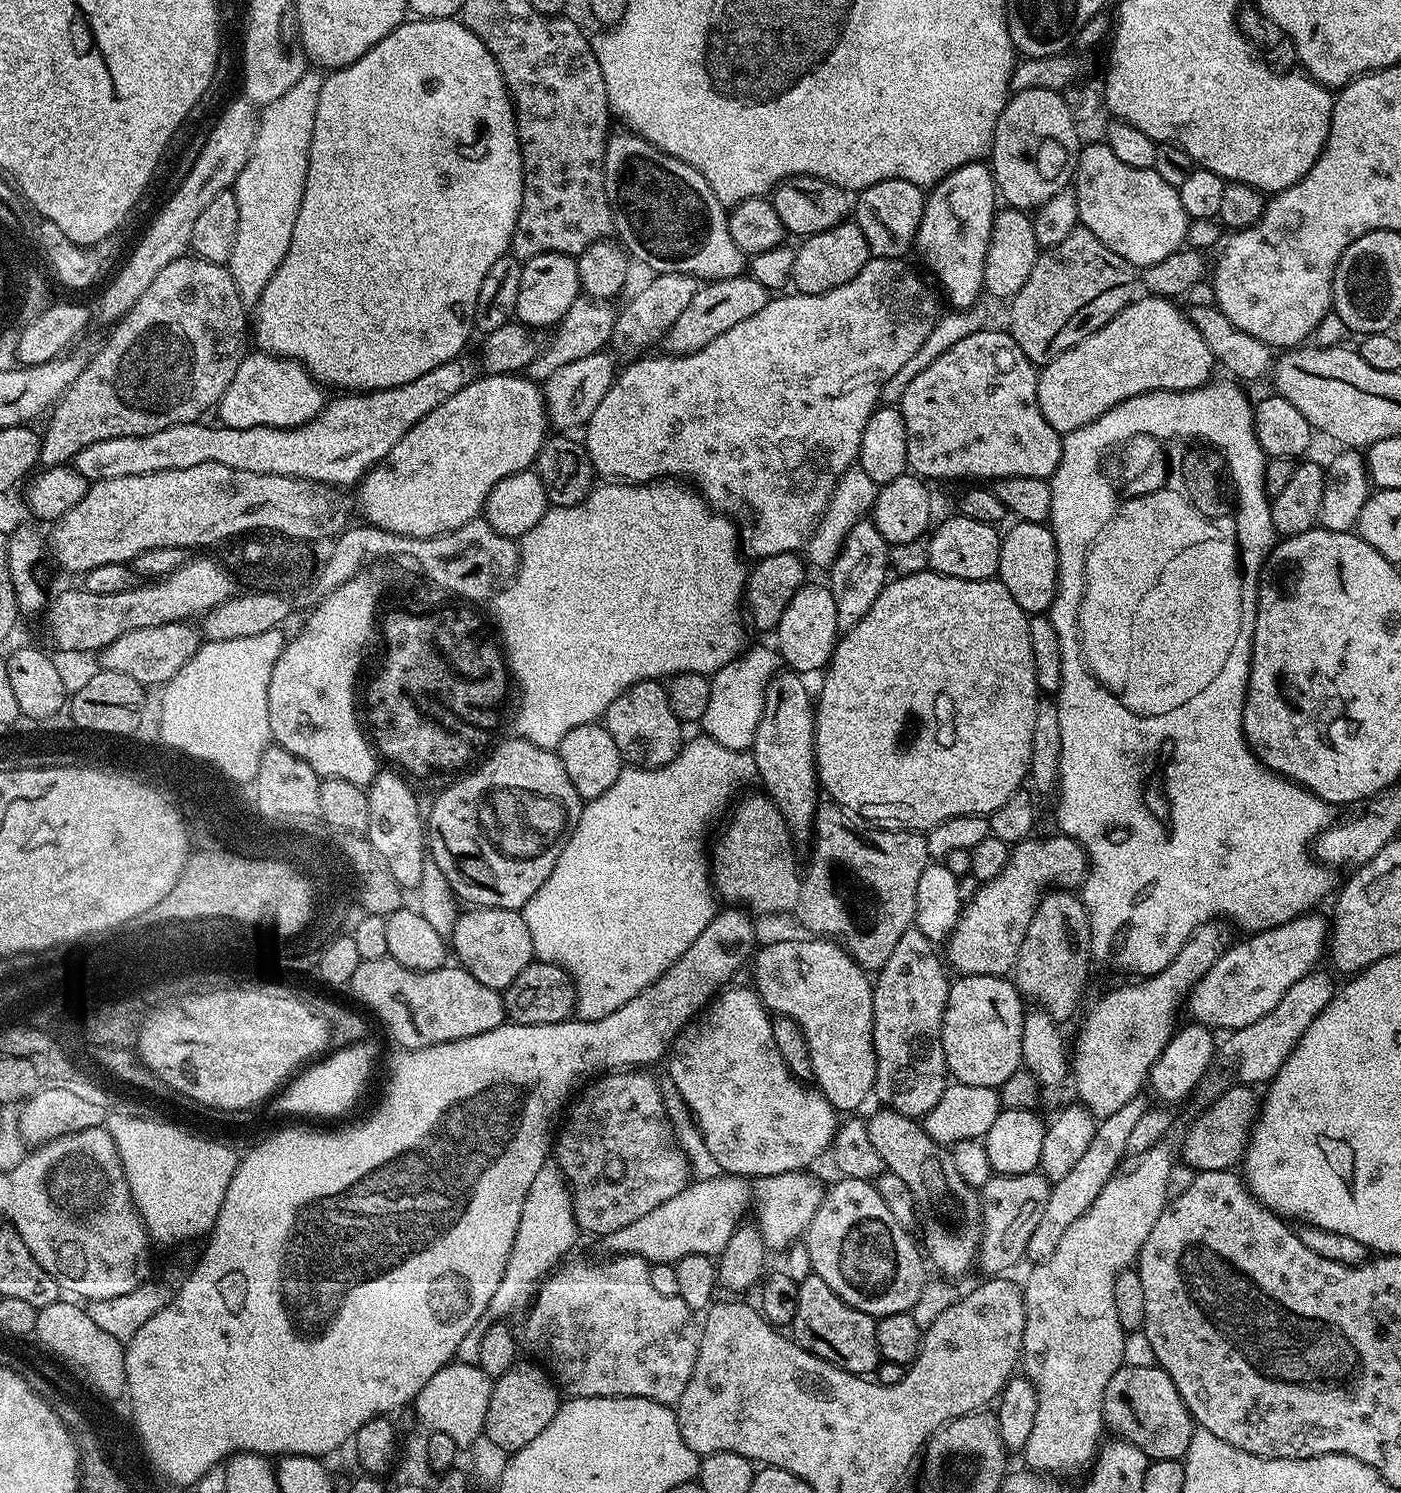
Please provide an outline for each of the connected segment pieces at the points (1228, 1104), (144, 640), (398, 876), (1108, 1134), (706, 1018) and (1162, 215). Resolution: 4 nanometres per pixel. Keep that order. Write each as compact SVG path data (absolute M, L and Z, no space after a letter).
M1252 1086L1228 1088L1196 1121L1184 1136L1183 1163L1197 1172L1227 1172L1244 1159L1246 1141L1258 1112L1258 1092Z
M177 622L130 630L130 634L122 634L122 638L114 638L110 646L100 649L99 667L105 672L125 672L142 683L163 682L167 677L178 674L178 670L182 670L182 666L186 666L186 662L190 662L200 649L201 633L197 629L195 632L191 626L188 622Z
M377 771L371 784L367 785L370 818L366 840L367 843L368 840L372 843L373 850L388 863L388 876L401 889L416 890L422 882L422 868L426 857L424 818L420 816L419 802L411 785L403 775L392 772Z
M1144 1094L1130 1098L1130 1102L1122 1106L1122 1110L1114 1110L1114 1114L1103 1117L1096 1125L1093 1140L1083 1151L1082 1158L1071 1167L1070 1174L1052 1184L1046 1210L1042 1210L1042 1219L1038 1221L1038 1226L1034 1226L1034 1234L1030 1234L1026 1253L1029 1261L1032 1259L1032 1262L1039 1262L1054 1254L1054 1250L1058 1250L1058 1242L1062 1242L1062 1234L1066 1234L1070 1225L1078 1222L1078 1218L1082 1218L1086 1210L1090 1210L1094 1198L1102 1194L1102 1186L1106 1186L1106 1182L1117 1175L1121 1167L1119 1164L1128 1152L1126 1141L1130 1138L1138 1118L1142 1118L1142 1114L1150 1107L1150 1100L1147 1099L1149 1100L1149 1097Z
M725 987L676 1035L666 1056L672 1084L688 1103L691 1119L721 1173L755 1178L807 1169L807 1164L814 1163L831 1149L838 1113L823 1092L797 1080L786 1070L786 1062L782 1062L782 1054L778 1054L778 1046L774 1046L773 1017L755 991L751 987L732 987Z
M1085 143L1081 147L1076 161L1074 191L1080 224L1088 228L1090 234L1098 238L1098 242L1110 246L1114 254L1126 258L1126 262L1130 262L1133 268L1143 270L1154 266L1154 262L1162 262L1162 258L1170 258L1170 254L1185 247L1190 217L1186 210L1182 210L1182 198L1178 188L1160 178L1154 168L1126 166L1126 162L1122 162L1122 158L1118 158L1118 154L1114 154L1114 150L1110 150L1107 143Z

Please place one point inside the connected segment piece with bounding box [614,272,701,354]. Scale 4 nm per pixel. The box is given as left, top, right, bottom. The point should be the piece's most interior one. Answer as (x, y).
(650, 314)

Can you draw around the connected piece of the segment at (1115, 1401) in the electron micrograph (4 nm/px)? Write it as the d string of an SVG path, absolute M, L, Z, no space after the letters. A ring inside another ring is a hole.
M1121 1365L1110 1378L1103 1396L1105 1427L1117 1437L1128 1440L1146 1453L1150 1460L1181 1459L1189 1448L1194 1421L1178 1394L1173 1380L1159 1366L1130 1367Z

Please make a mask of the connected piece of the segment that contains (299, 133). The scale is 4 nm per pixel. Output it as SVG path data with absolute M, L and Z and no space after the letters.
M309 70L294 82L294 86L290 86L290 90L286 90L286 94L282 94L282 98L263 105L258 116L252 156L236 179L238 234L226 267L245 305L254 306L259 302L262 290L266 290L274 272L282 266L286 250L290 250L294 222L298 222L298 210L306 190L314 110L318 110L318 94L322 94L323 81L324 76L319 71Z

